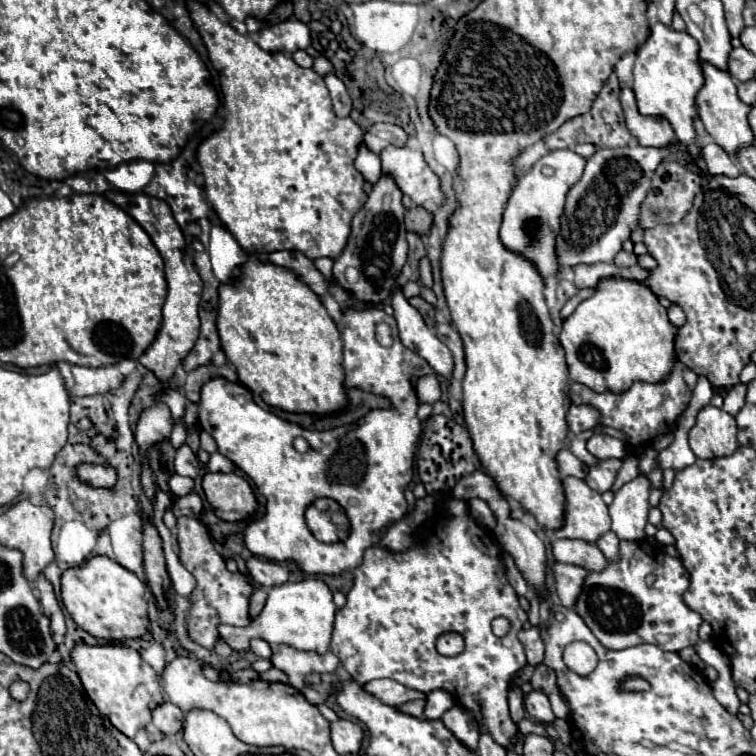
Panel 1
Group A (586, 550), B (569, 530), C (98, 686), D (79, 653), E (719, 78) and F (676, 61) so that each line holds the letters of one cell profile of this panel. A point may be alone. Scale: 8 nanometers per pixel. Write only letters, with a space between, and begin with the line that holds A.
A
B
C D
E
F

